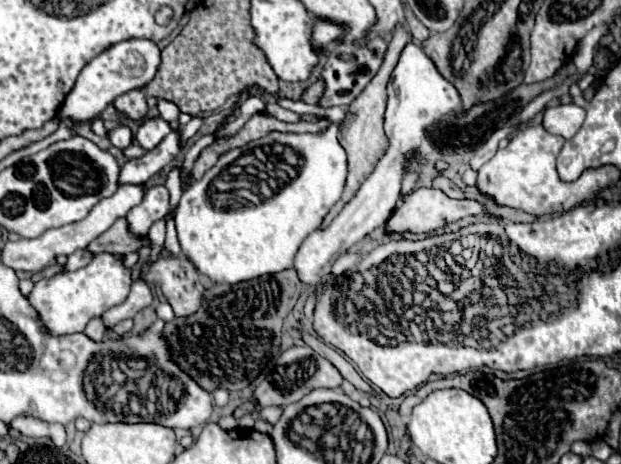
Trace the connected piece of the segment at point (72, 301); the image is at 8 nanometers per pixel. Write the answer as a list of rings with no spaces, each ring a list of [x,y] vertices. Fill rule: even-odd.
[[[100,253],[94,255],[90,265],[78,271],[58,273],[38,281],[28,299],[36,307],[36,311],[42,313],[42,323],[52,335],[66,335],[74,331],[84,331],[90,317],[102,315],[112,305],[120,305],[128,297],[130,285],[130,271],[122,265],[122,259],[110,253]]]

